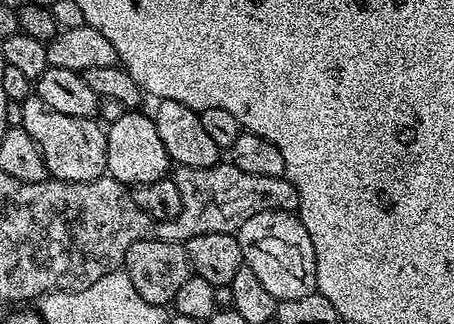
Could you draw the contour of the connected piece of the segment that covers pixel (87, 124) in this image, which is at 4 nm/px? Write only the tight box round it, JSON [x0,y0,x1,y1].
[22,94,108,182]

